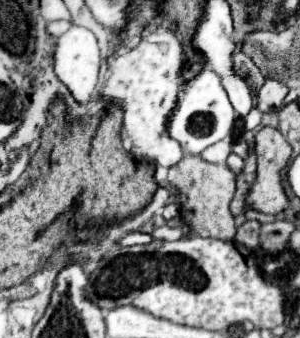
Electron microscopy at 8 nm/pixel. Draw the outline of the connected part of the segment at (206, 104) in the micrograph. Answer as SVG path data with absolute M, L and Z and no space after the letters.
M203 69L189 85L185 95L179 101L179 107L171 119L169 133L175 141L179 141L181 149L191 155L199 155L209 145L229 137L235 127L235 109L229 103L229 97L221 85L221 79L217 73Z

